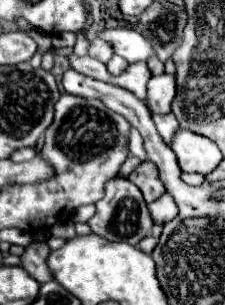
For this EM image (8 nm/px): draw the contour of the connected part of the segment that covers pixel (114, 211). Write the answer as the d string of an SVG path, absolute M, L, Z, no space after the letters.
M118 175L106 183L106 193L96 203L96 213L88 221L88 225L90 225L92 233L96 233L108 241L126 241L130 245L138 245L144 237L150 235L152 219L150 219L144 199L142 199L140 189L134 183L130 183L126 177Z

